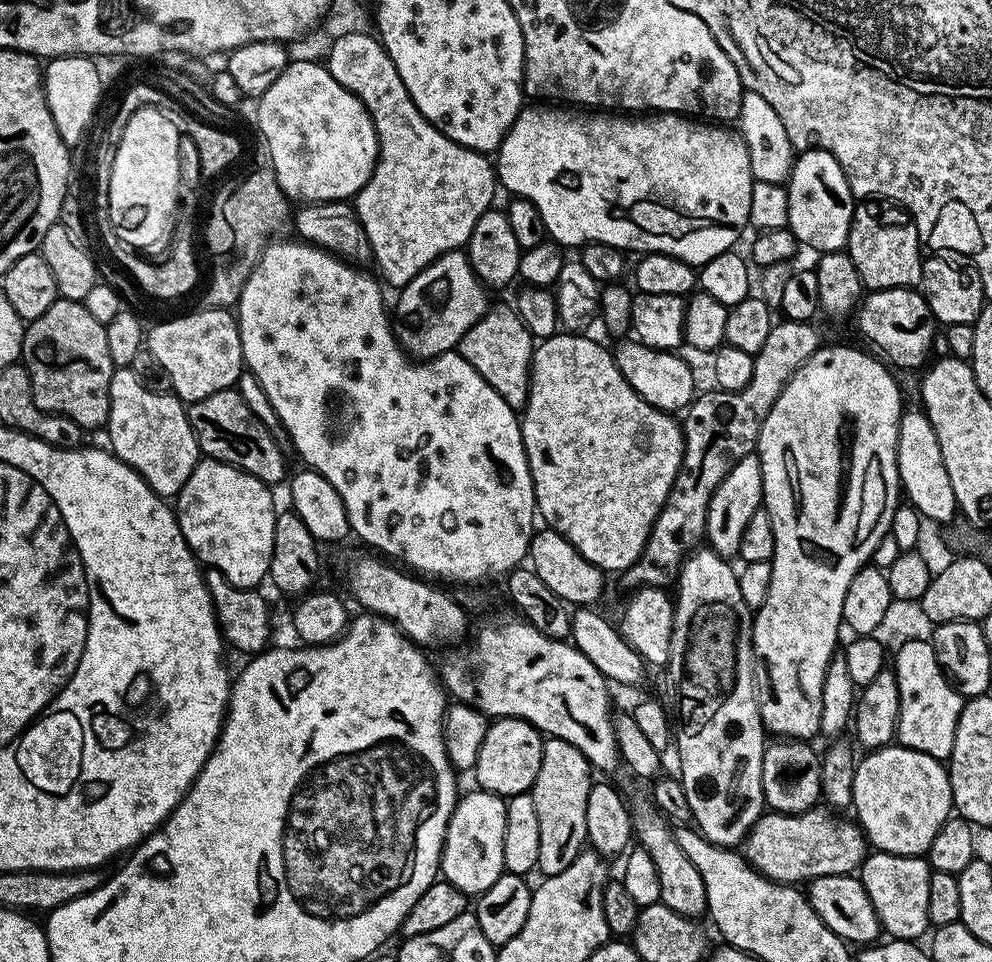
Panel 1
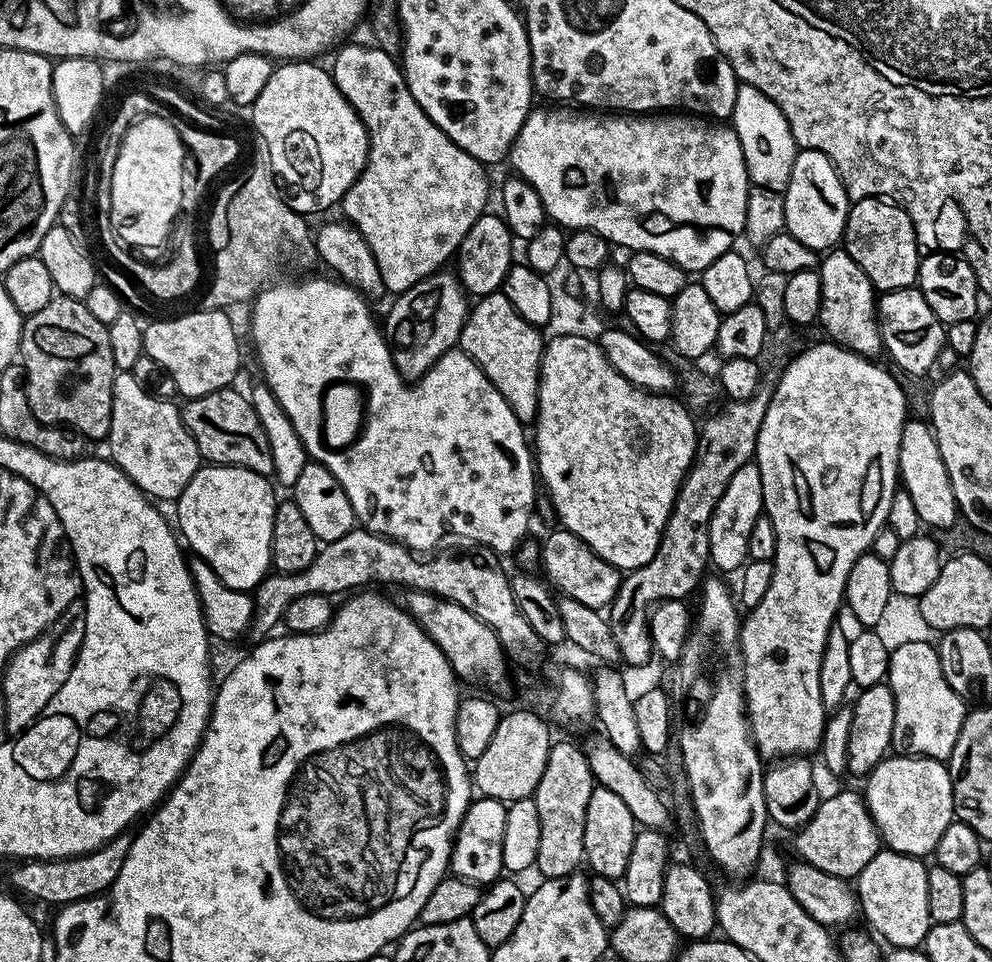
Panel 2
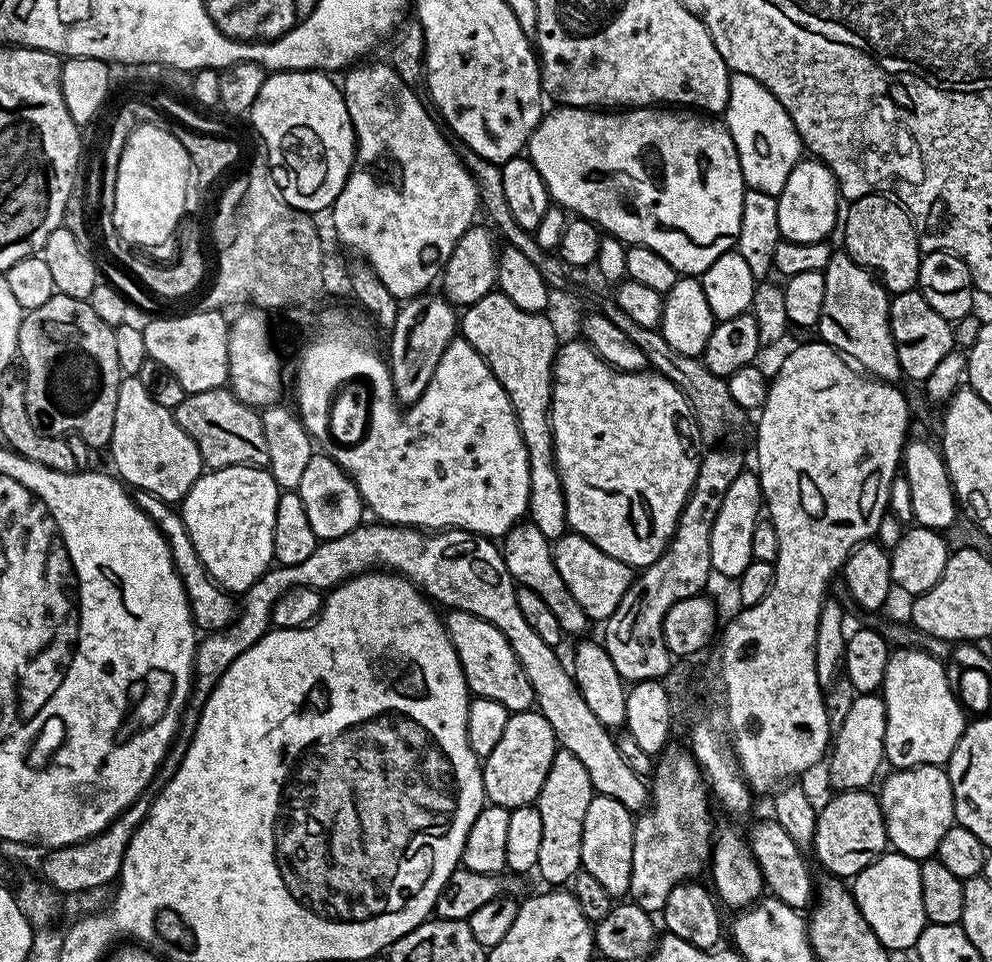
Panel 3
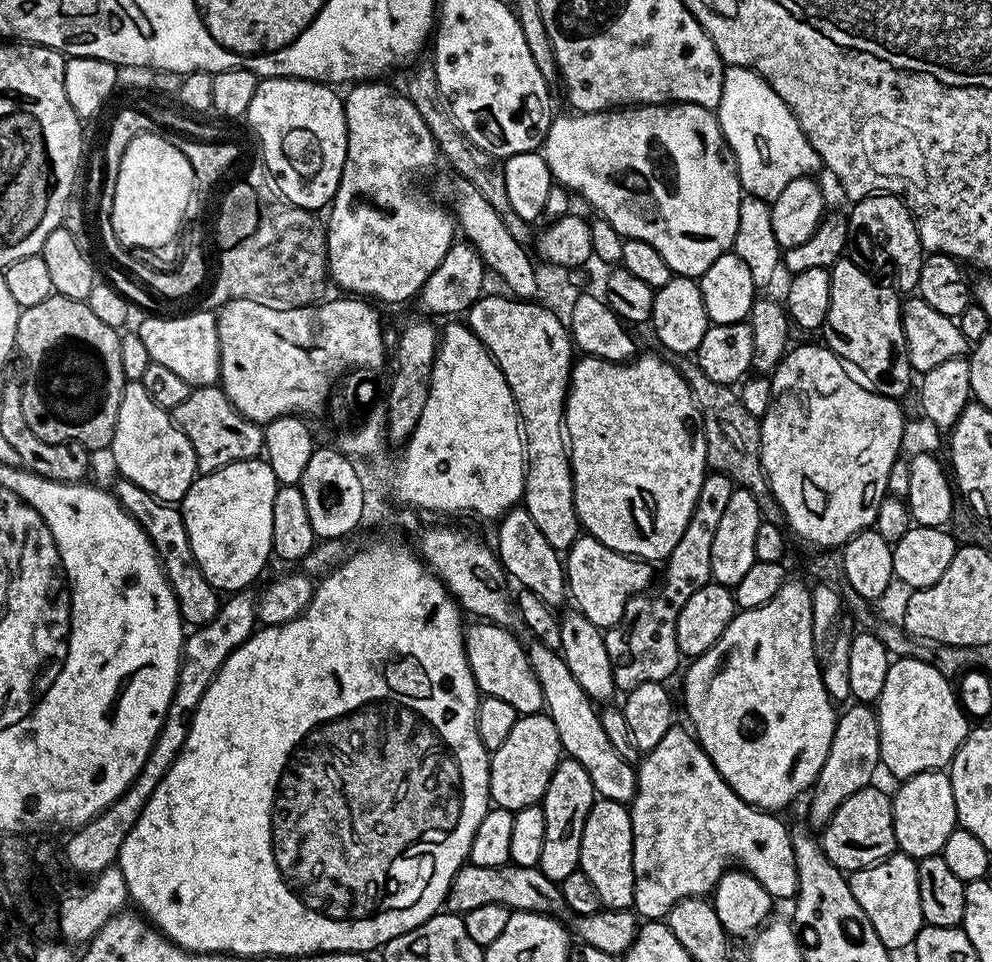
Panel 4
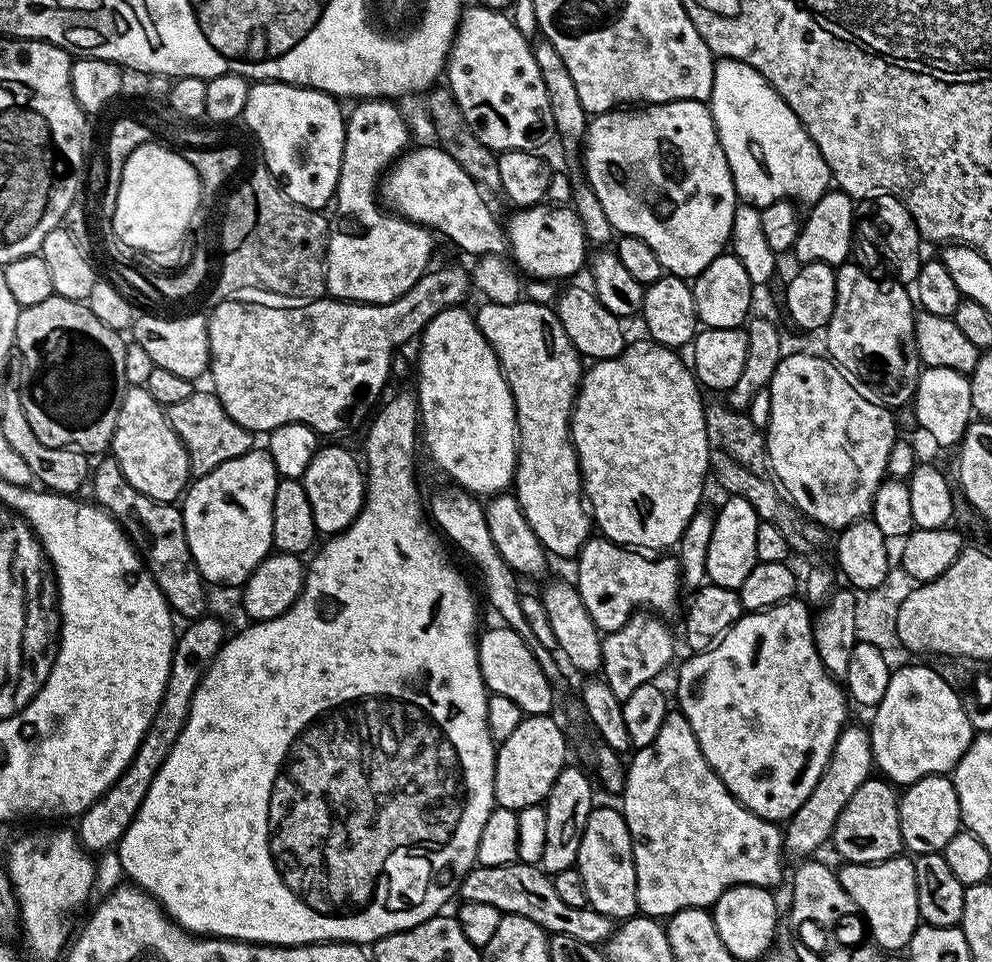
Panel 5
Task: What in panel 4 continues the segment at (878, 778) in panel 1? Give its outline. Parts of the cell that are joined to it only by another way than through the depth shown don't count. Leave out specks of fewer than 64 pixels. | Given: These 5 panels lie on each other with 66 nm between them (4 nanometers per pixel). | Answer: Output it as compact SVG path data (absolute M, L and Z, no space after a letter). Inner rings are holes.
M937 770L910 776L899 785L900 789L892 796L892 814L894 816L894 838L897 849L903 855L919 862L927 856L943 853L946 838L958 826L954 790L948 772Z

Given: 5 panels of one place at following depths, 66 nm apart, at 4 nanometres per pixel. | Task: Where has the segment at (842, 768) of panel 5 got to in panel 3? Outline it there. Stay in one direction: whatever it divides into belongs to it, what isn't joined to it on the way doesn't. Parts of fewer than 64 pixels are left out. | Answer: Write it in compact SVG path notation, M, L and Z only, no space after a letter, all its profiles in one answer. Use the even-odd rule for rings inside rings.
M874 692L857 694L842 726L835 729L830 751L826 756L828 780L833 789L855 792L869 787L868 783L879 777L880 764L885 763L884 743L886 742L886 702L883 695Z

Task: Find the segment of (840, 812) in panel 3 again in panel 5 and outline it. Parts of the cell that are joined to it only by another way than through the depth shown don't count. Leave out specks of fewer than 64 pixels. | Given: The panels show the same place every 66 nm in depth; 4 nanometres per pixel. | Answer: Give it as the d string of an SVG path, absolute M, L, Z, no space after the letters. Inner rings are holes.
M869 778L862 782L862 786L854 790L850 802L846 802L846 810L838 814L830 844L836 847L841 861L850 864L883 864L885 860L896 860L899 852L905 851L897 789L887 779L876 779Z

